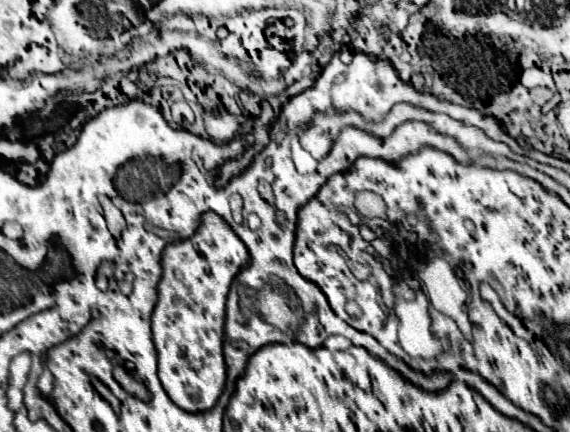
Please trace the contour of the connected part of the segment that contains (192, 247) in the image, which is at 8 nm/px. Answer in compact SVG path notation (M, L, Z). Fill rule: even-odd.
M214 212L202 216L196 234L184 242L168 244L162 256L162 280L158 284L158 304L152 312L152 334L158 350L158 378L170 400L184 412L206 412L218 402L226 382L226 362L222 356L224 340L224 304L236 274L248 264L250 254L232 228Z

